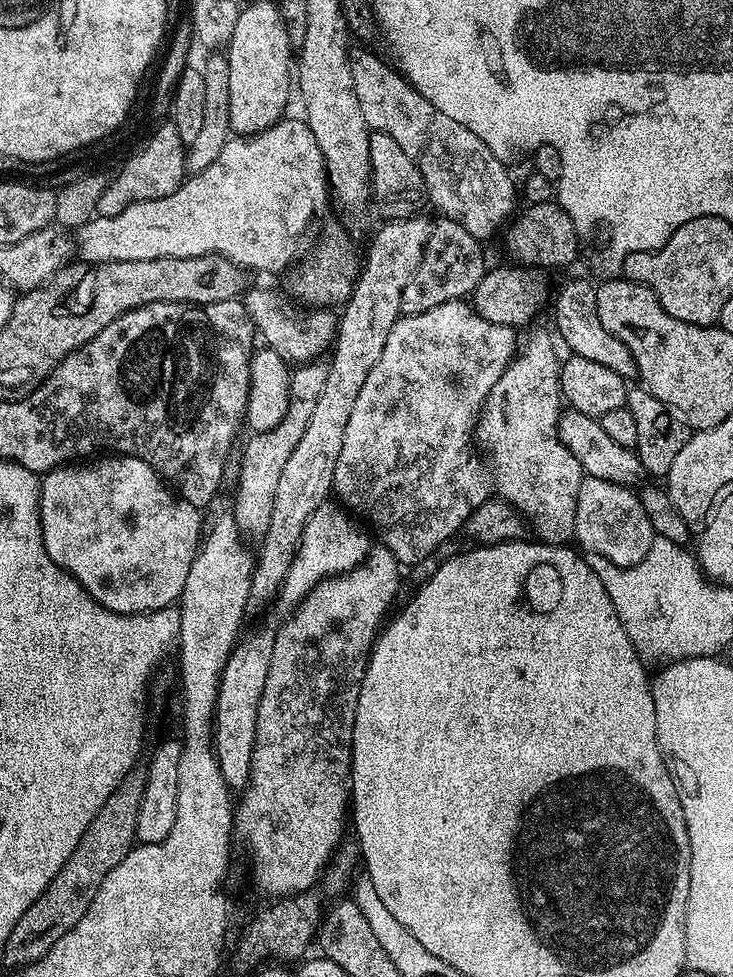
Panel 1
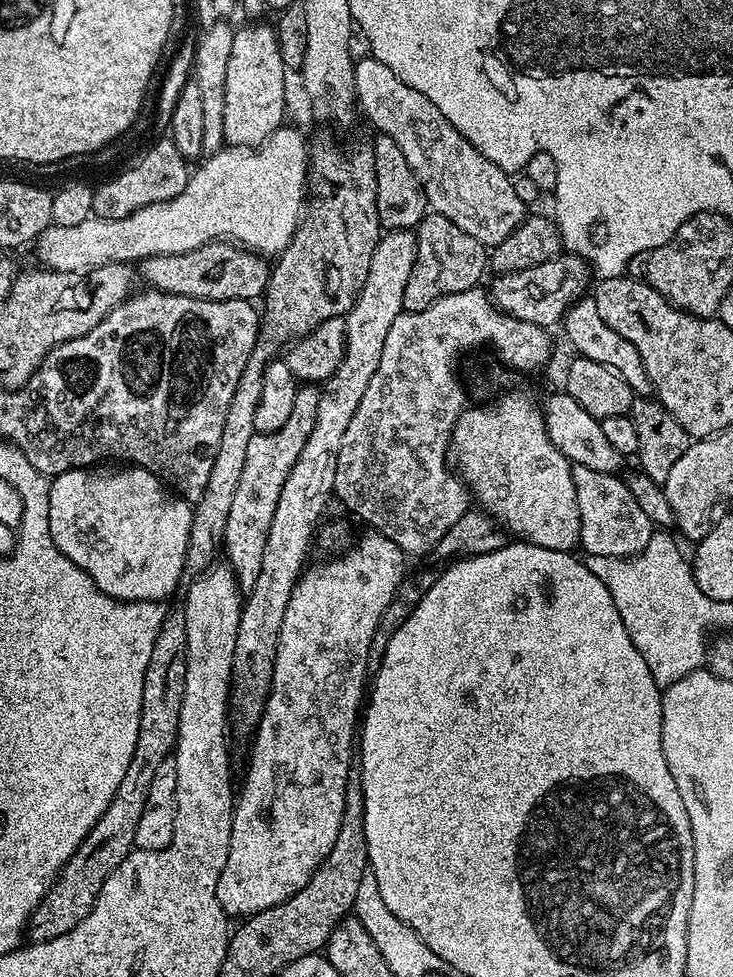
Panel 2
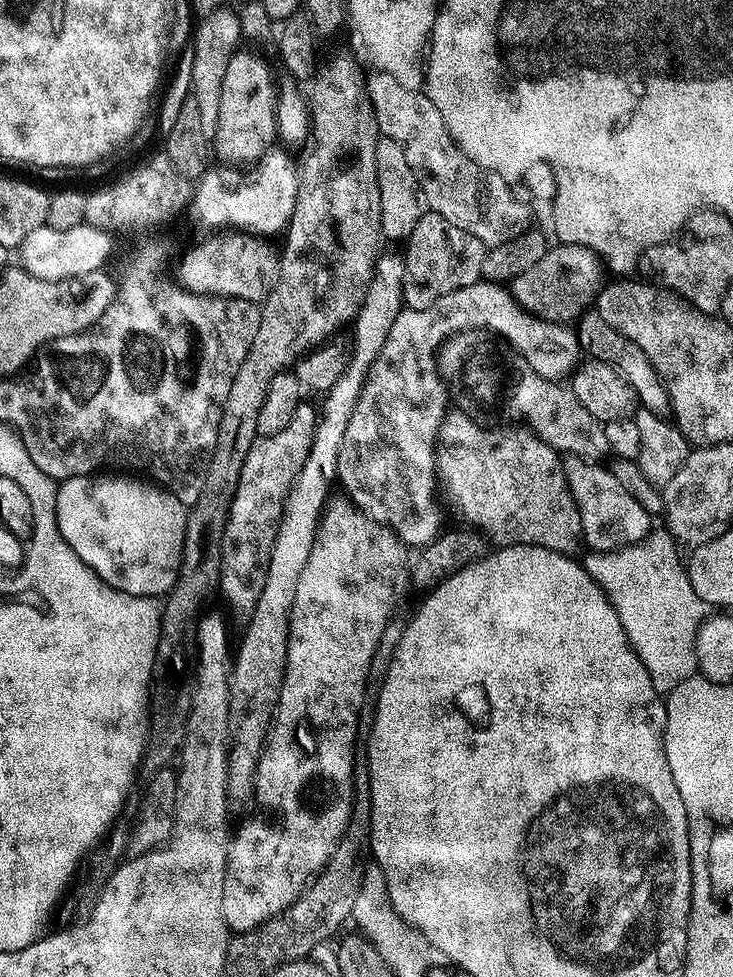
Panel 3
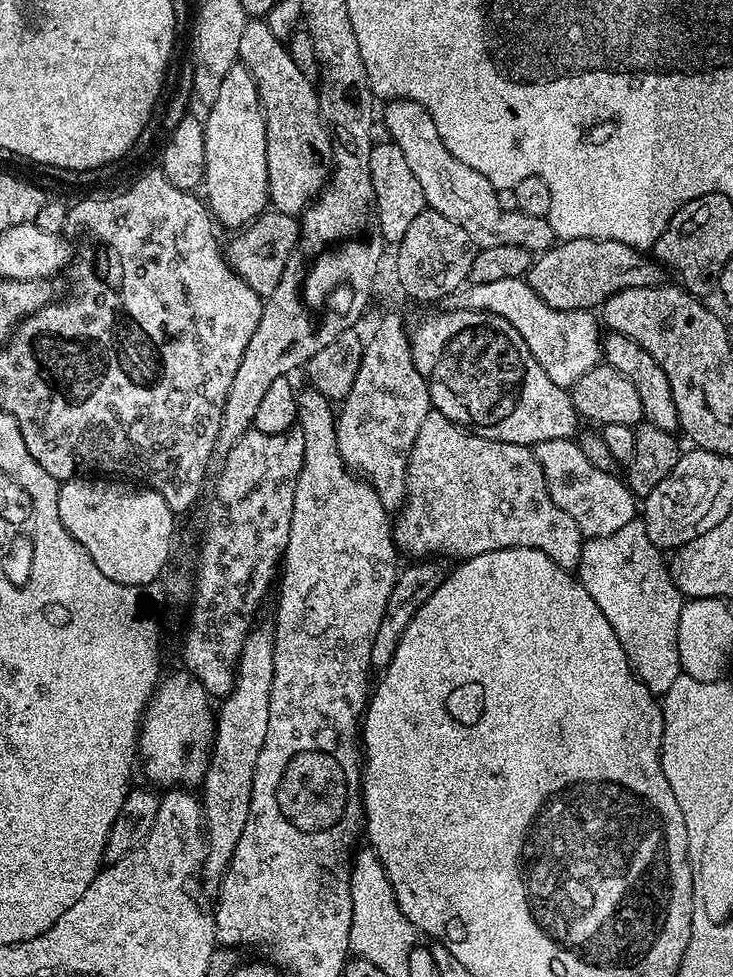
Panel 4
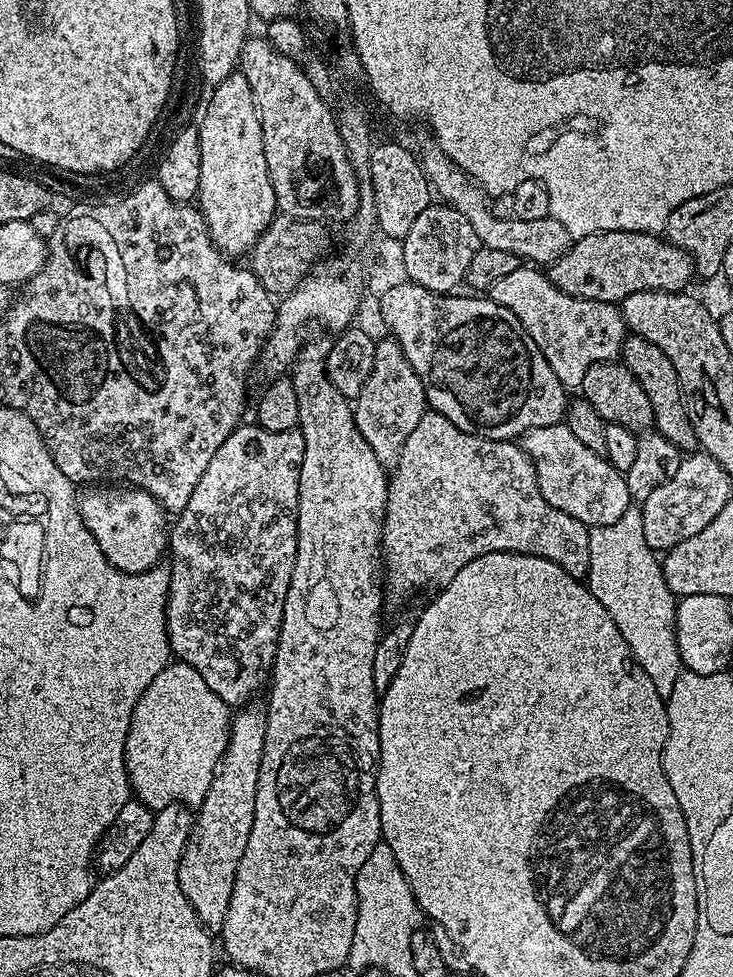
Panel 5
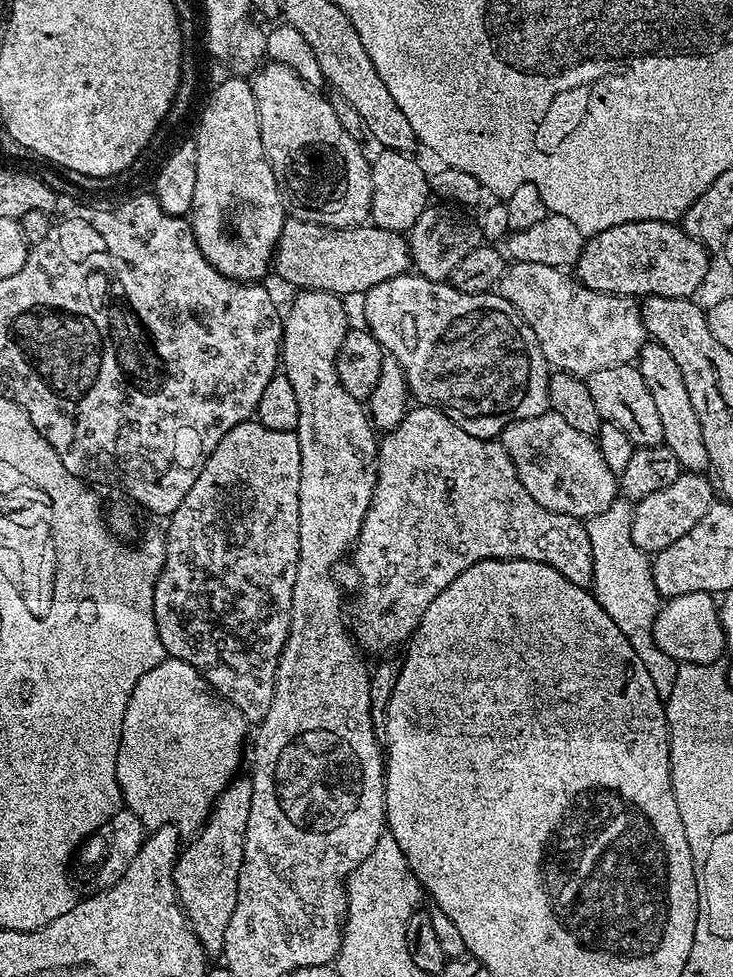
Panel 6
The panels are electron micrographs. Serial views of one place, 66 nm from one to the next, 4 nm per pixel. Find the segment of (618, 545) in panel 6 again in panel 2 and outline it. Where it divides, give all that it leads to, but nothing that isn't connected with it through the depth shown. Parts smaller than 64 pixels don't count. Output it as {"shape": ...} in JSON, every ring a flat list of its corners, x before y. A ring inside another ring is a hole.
{"shape":[[656,530,653,531,650,542,647,546,641,550,641,552,636,553,635,556,588,556,586,560,586,567,592,572,593,576,598,577,602,584,605,584,610,590,609,600,614,602,614,606,618,606,618,614,622,618,624,623,624,631,630,634,632,639,633,648,638,649,642,654,642,658,646,658,646,666,650,666,650,674,654,674,657,684,661,686,667,686,678,682,686,674,696,671,697,668,701,667,706,660,706,640,704,644,704,635,708,632,708,627,716,620,716,608,717,605,705,594,702,589,698,586,698,582,694,578,692,573,692,566,689,557,686,555,684,557,684,552,682,549,676,545,677,537,671,536,668,530]]}

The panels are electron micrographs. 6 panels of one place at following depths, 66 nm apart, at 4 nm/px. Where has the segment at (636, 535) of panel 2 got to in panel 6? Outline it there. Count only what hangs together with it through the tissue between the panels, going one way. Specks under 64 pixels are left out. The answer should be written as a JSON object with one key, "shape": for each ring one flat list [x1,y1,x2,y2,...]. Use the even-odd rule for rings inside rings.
{"shape":[[549,410,534,418,514,422,506,426,506,430,500,433,498,439,503,444,506,454,510,454,520,475,520,481,530,493,530,498,534,498,538,506,546,506,546,510,554,510,558,514,575,516,577,520,584,522,590,516,602,514,617,500,617,473,612,472,610,466,606,466,602,459,602,450,598,450,595,439,572,429,556,412]]}

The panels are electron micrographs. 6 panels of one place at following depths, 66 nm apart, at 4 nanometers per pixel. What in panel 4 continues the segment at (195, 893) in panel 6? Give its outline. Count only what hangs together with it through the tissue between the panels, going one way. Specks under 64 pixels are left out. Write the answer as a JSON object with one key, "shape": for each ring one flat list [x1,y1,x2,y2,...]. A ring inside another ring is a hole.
{"shape":[[261,623,253,627,244,644,244,653,240,656,240,667,237,669,236,686,229,696,223,697,221,706,214,716,214,743,210,748,210,759,202,781,202,807,206,827,206,851,202,865,202,876,212,882,218,882,228,868,230,858,234,854,234,846,238,846,238,838,242,838,242,830,246,830,246,822,250,818,250,798,254,790,254,770,258,766,258,754,262,750,262,742,266,742,266,726,270,722,270,690,274,682,274,654,276,650,276,633,271,623]]}

